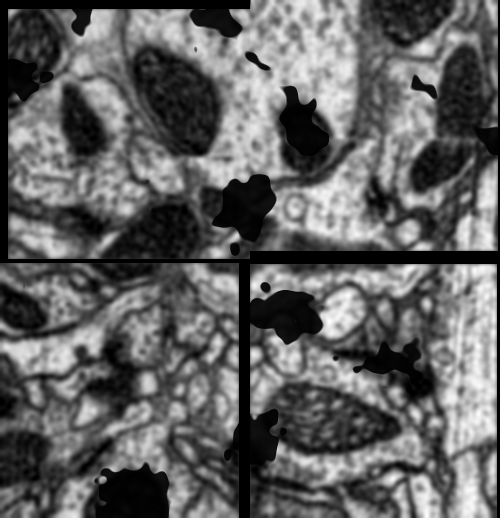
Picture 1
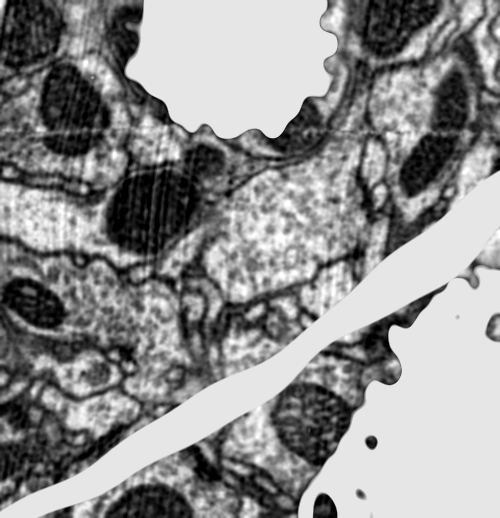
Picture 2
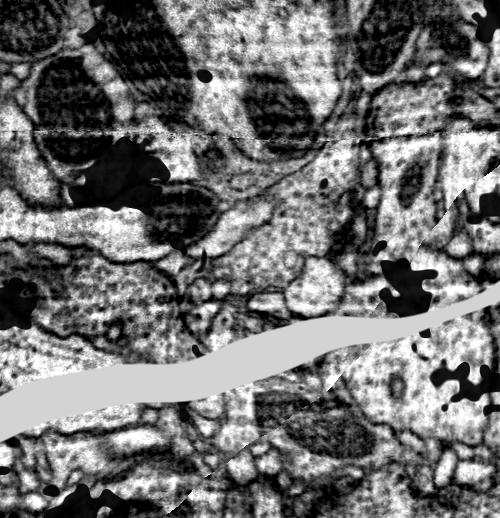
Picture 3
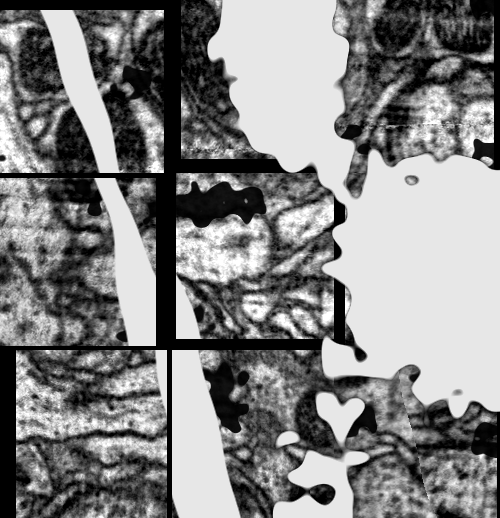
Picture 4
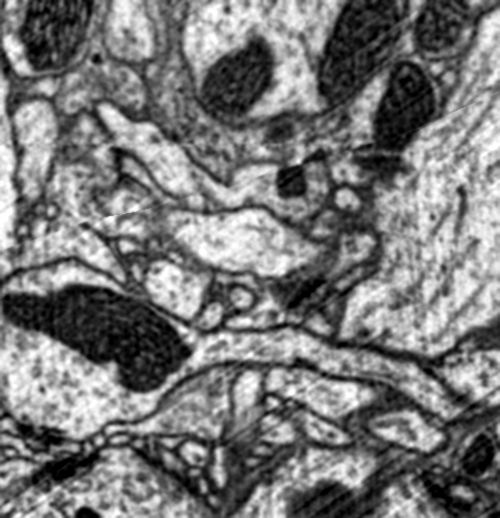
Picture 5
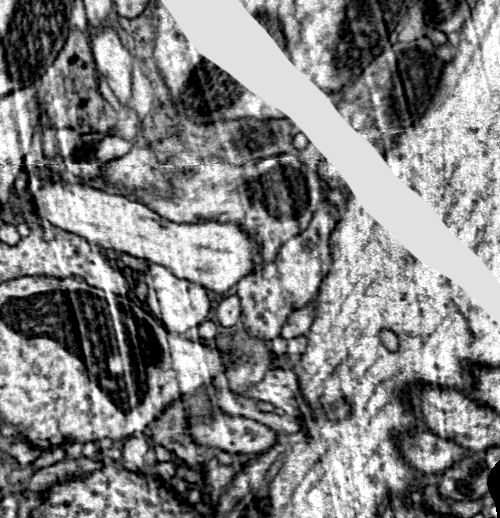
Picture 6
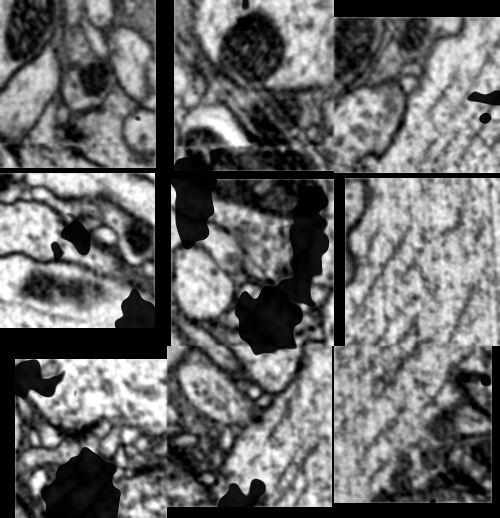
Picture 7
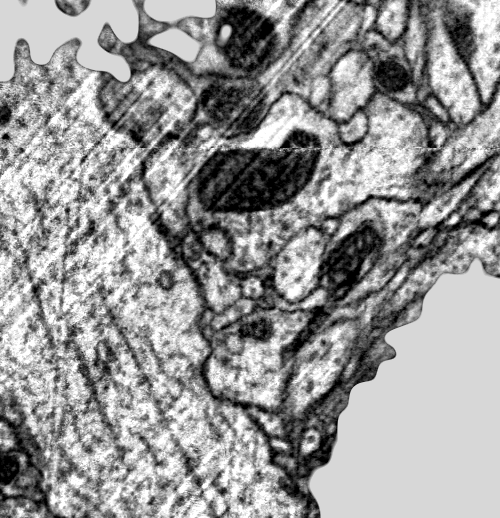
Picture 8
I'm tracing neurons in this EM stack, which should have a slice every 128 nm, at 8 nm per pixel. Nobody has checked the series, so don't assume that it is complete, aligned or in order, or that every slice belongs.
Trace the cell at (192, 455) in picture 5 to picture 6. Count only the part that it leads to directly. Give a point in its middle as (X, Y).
(166, 470)

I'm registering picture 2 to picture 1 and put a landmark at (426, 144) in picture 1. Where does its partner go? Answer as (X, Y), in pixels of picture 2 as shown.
(418, 137)

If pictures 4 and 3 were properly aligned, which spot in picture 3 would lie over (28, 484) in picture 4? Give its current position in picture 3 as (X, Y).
(6, 488)

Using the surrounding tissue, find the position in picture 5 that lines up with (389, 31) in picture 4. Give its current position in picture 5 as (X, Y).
(127, 50)

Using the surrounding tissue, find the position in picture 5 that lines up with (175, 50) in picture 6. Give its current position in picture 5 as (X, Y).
(211, 24)

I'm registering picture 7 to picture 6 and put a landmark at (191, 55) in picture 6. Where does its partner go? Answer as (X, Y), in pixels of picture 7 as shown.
(222, 31)

